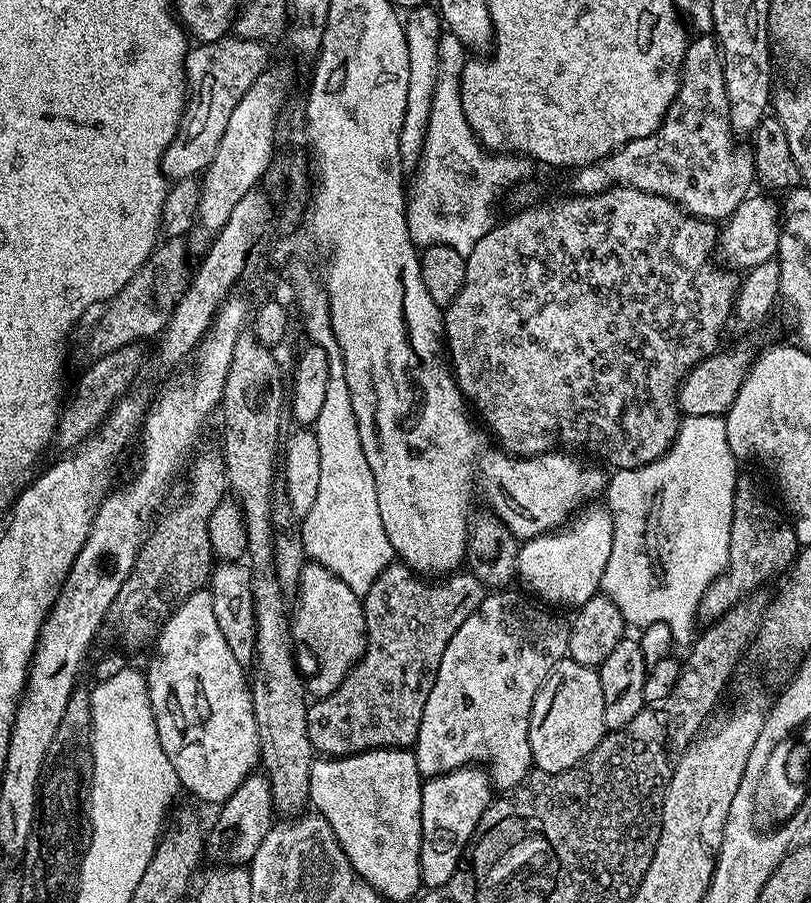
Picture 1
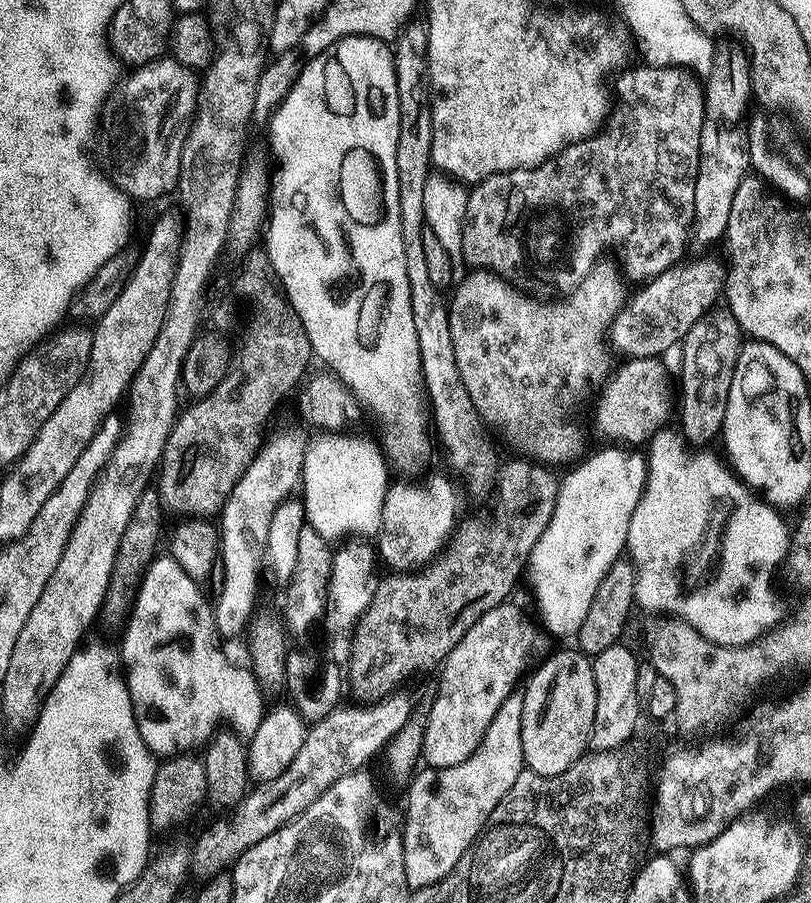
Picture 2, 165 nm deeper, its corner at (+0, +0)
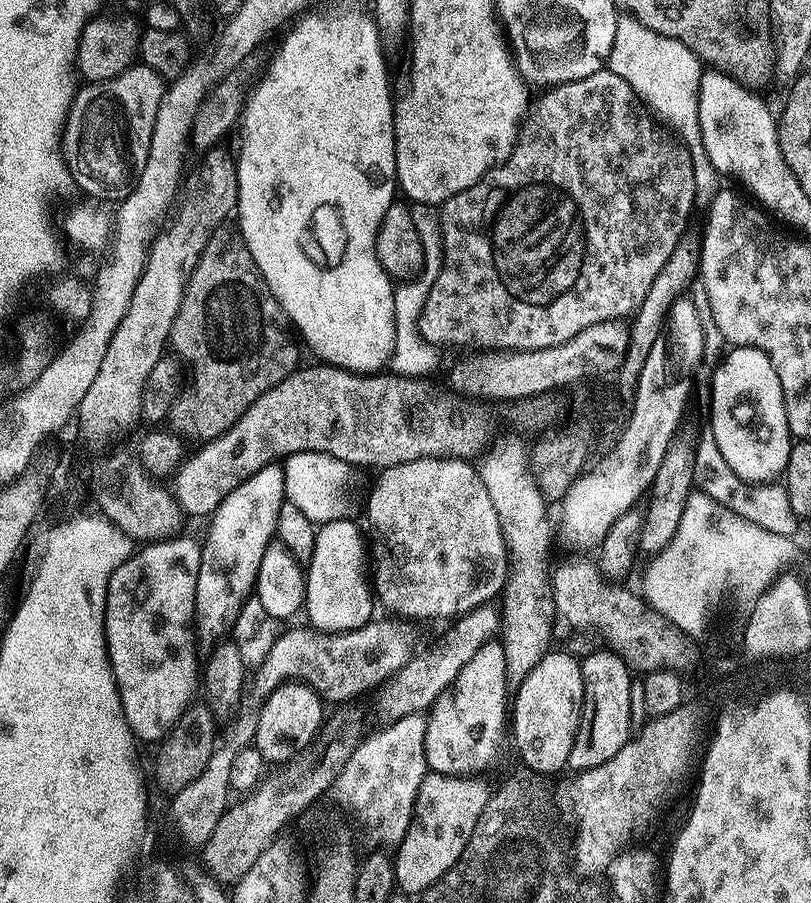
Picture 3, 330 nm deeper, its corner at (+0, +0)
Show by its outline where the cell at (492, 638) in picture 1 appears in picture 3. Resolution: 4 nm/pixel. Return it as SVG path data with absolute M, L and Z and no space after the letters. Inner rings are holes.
M489 642L482 646L474 655L466 666L462 666L462 670L458 673L456 681L452 684L450 691L445 691L437 698L436 703L430 709L430 715L427 717L428 729L426 730L426 758L428 759L428 767L431 771L440 772L443 776L456 776L459 778L472 778L475 772L484 772L496 759L500 756L500 747L504 744L504 736L506 740L506 729L510 724L510 685L506 678L506 658L504 657L504 646L500 642Z

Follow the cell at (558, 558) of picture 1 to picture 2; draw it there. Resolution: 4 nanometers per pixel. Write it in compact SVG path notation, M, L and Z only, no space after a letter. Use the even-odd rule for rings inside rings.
M619 447L604 448L592 457L581 459L559 481L556 489L556 505L554 514L542 530L542 538L534 542L534 550L528 556L526 580L536 595L538 610L543 629L551 635L562 638L575 637L580 632L583 619L590 610L590 602L594 602L596 592L602 581L609 579L610 573L617 567L616 559L623 557L628 543L628 527L634 514L634 506L644 489L646 464L636 456L627 456Z

